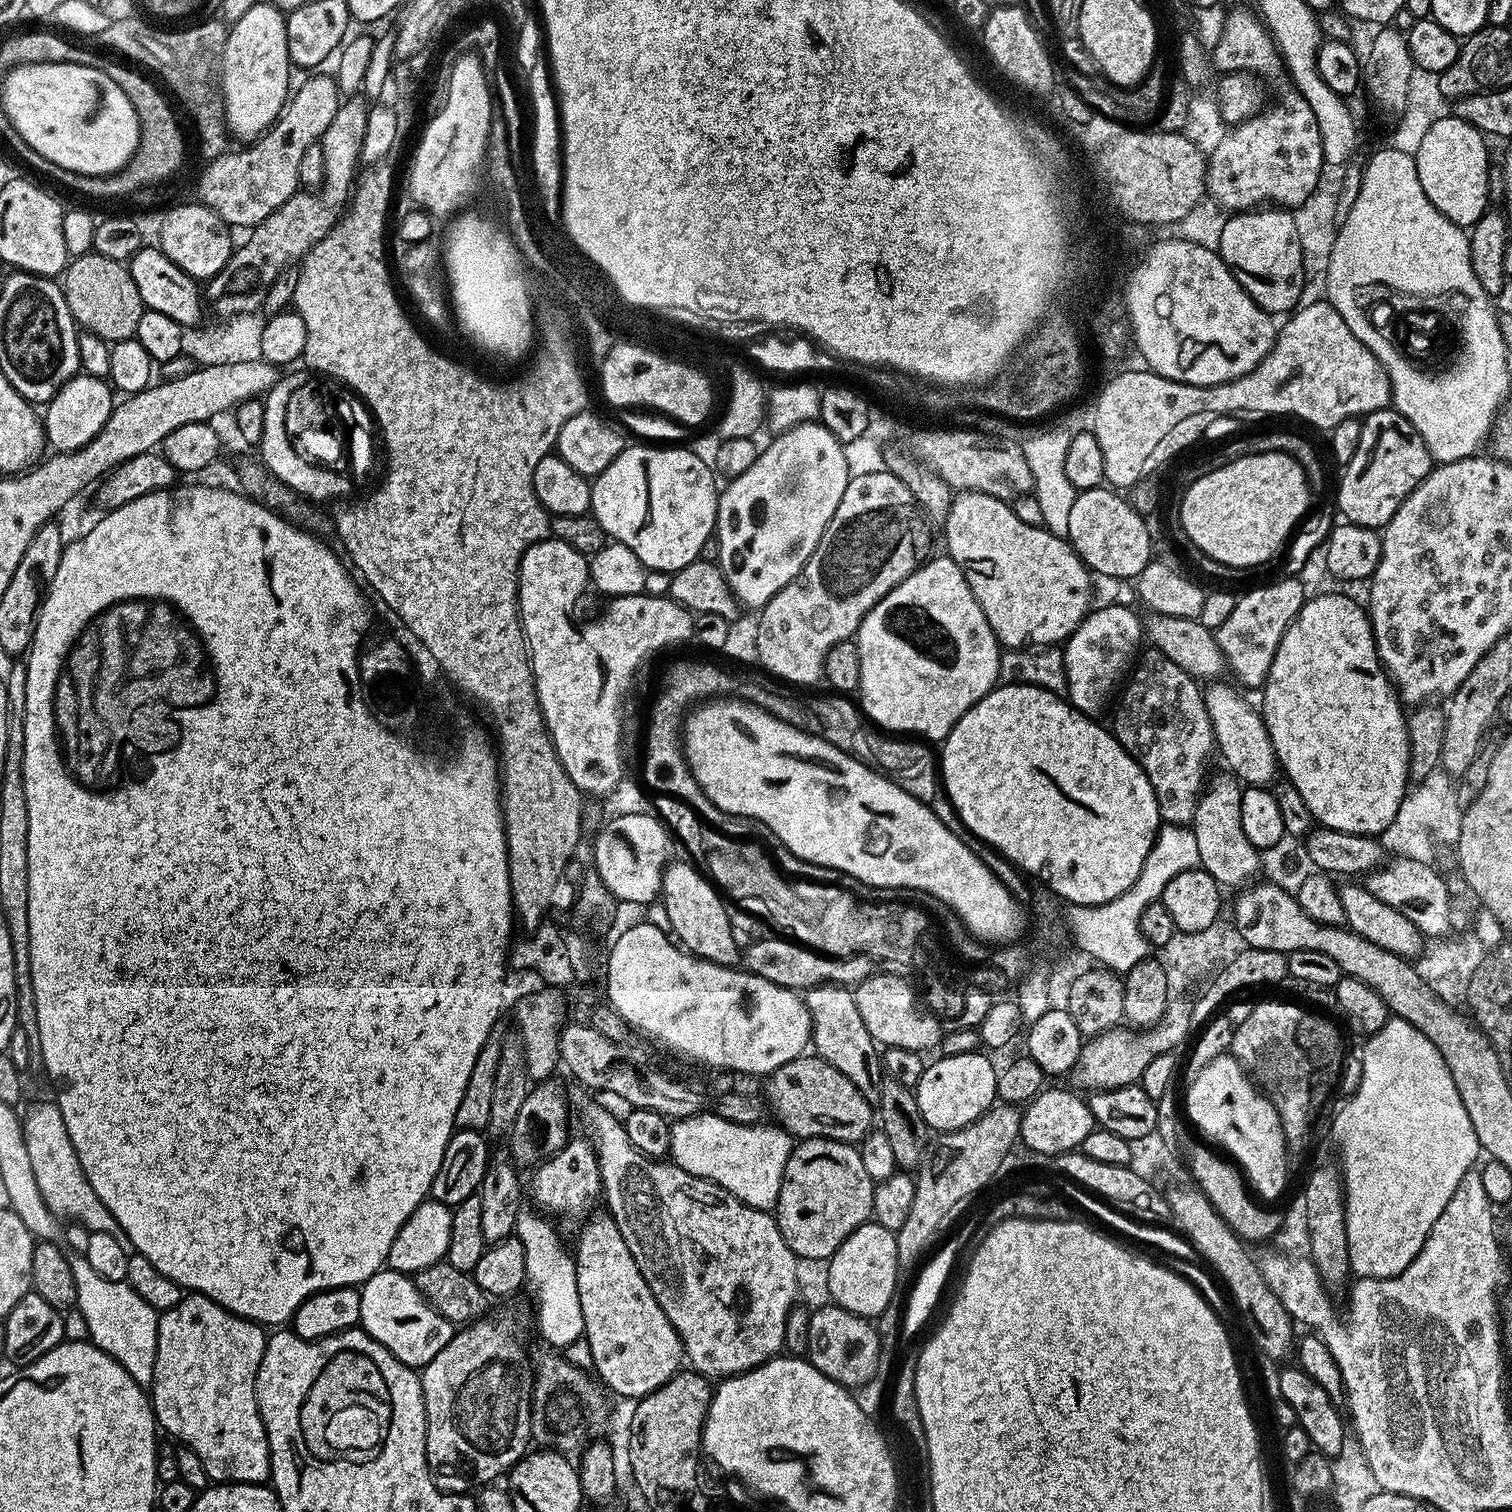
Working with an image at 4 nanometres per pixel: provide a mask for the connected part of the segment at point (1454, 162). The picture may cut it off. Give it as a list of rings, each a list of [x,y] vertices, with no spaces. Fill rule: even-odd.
[[[1446,114],[1431,126],[1429,133],[1422,139],[1421,148],[1415,154],[1418,178],[1429,199],[1435,203],[1444,215],[1461,226],[1473,226],[1489,211],[1488,204],[1488,148],[1484,145],[1485,133],[1472,124],[1461,120],[1459,115]]]

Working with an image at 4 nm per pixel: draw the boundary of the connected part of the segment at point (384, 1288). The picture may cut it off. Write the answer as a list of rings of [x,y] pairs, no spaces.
[[[381,1270],[360,1288],[359,1327],[409,1368],[419,1369],[449,1344],[454,1325],[433,1308],[403,1272]]]

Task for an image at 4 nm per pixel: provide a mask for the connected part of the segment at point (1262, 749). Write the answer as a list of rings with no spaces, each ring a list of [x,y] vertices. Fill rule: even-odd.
[[[1224,686],[1214,688],[1204,688],[1202,692],[1204,706],[1208,710],[1208,720],[1212,723],[1213,729],[1225,736],[1224,752],[1228,756],[1240,756],[1245,752],[1246,755],[1260,756],[1260,761],[1252,760],[1248,768],[1238,773],[1239,779],[1248,786],[1268,786],[1271,780],[1278,776],[1278,761],[1276,751],[1272,745],[1272,739],[1268,737],[1268,727],[1264,725],[1261,713],[1256,712],[1238,696],[1232,689]]]

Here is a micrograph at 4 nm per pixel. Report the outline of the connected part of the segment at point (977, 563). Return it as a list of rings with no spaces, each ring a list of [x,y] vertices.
[[[960,492],[953,499],[952,508],[942,524],[944,540],[948,543],[947,555],[964,571],[974,598],[982,606],[982,614],[986,614],[986,622],[1005,649],[1059,645],[1067,641],[1093,607],[1094,576],[1088,565],[1072,549],[1067,539],[1056,536],[1043,526],[1036,527],[1020,521],[1011,503],[981,492]]]

